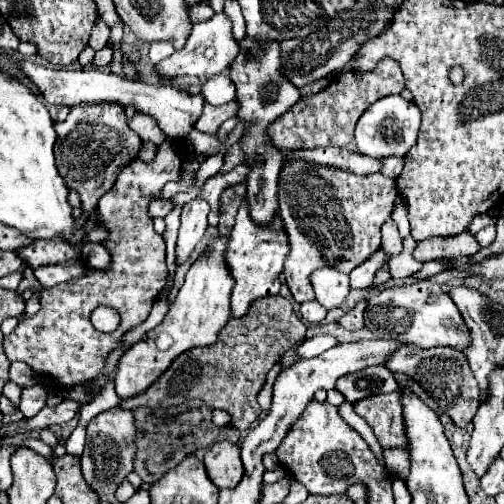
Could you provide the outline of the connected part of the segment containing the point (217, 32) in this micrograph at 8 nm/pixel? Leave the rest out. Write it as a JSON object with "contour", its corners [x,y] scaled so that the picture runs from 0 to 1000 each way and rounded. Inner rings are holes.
{"contour":[[[427,28],[419,40],[387,48],[383,60],[379,60],[379,71],[371,75],[367,95],[343,103],[335,115],[315,123],[308,131],[308,147],[312,151],[343,151],[343,155],[347,151],[367,151],[367,147],[415,155],[415,151],[435,147],[442,135],[450,135],[470,107],[474,107],[474,91],[462,79],[454,36],[446,28]]]}

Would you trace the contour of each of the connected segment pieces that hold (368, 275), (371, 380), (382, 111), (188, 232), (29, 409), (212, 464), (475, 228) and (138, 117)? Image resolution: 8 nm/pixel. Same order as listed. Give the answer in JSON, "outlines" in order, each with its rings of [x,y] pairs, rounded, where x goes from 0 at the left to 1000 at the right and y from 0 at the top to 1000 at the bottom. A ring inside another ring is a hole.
{"outlines":[[[[752,496],[744,508],[740,508],[744,516],[724,516],[720,524],[712,524],[712,532],[704,532],[696,544],[692,544],[692,563],[696,563],[696,571],[728,571],[736,560],[740,560],[740,552],[744,552],[744,540],[752,536],[752,528],[756,528],[756,520],[764,516],[764,512],[772,512],[760,496]]],[[[724,730],[720,738],[704,738],[696,746],[681,746],[665,758],[665,770],[685,786],[688,798],[708,798],[724,786],[756,782],[756,778],[784,778],[788,758],[772,730]]],[[[764,190],[740,202],[704,250],[704,282],[712,302],[736,313],[772,313],[772,310],[804,310],[812,294],[823,286],[835,246],[835,218],[827,206],[808,206],[796,190]]],[[[387,393],[363,409],[359,421],[359,452],[351,476],[351,524],[363,524],[387,484],[407,468],[411,456],[411,429],[415,429],[415,401],[403,393]]],[[[69,762],[62,770],[46,770],[38,813],[50,821],[50,829],[62,829],[89,806],[89,794],[93,794],[93,778],[81,762]]],[[[442,873],[427,877],[403,909],[411,944],[431,968],[466,968],[482,944],[482,925],[474,913],[474,885]]],[[[954,425],[938,433],[927,456],[937,466],[942,466],[956,452],[978,448],[978,444],[986,444],[986,437],[982,437],[982,433],[970,433],[964,425]]],[[[268,222],[268,230],[256,238],[256,254],[280,274],[280,278],[296,278],[308,290],[315,290],[331,270],[323,270],[323,258],[312,250],[312,242],[304,238],[304,230],[292,230],[284,222]]]]}

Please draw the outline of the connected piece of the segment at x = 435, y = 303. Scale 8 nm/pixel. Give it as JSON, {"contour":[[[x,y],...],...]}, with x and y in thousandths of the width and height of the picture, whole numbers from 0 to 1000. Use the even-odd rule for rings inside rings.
{"contour":[[[831,556],[819,563],[796,567],[768,567],[756,583],[728,595],[724,611],[724,647],[748,671],[776,671],[800,675],[800,683],[815,683],[827,690],[863,690],[863,687],[891,687],[911,690],[915,698],[927,694],[927,647],[891,591],[883,571],[855,556]]]}

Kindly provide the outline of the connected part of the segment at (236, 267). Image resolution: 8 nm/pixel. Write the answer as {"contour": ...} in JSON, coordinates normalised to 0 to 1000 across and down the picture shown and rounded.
{"contour":[[[482,397],[446,496],[446,524],[458,548],[466,552],[466,567],[458,583],[458,627],[482,631],[506,595],[554,583],[558,571],[554,544],[562,536],[565,512],[569,512],[569,472],[554,429],[546,429],[538,452],[510,452],[506,444],[498,444],[498,433],[490,429],[490,405]]]}

